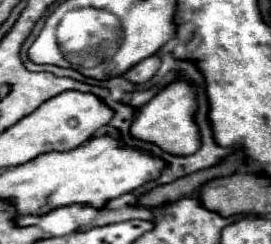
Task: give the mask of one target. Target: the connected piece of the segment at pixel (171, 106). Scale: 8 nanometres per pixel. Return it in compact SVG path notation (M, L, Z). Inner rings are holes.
M174 80L168 86L164 86L148 104L144 104L134 116L130 134L136 140L156 144L168 154L174 156L188 156L194 154L200 146L200 136L198 136L198 126L194 124L194 114L196 114L196 90L194 86Z

